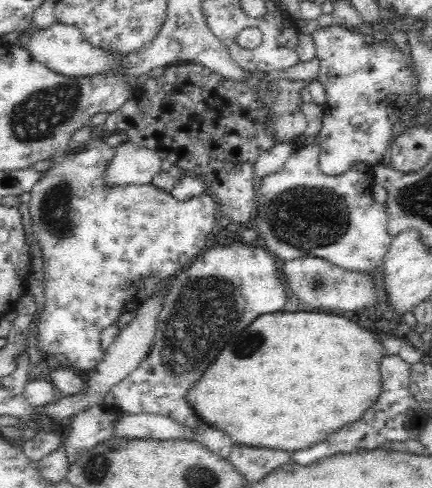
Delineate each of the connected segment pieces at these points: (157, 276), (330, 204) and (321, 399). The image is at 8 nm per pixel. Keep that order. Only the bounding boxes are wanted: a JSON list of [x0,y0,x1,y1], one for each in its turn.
[[29,139,219,374],[255,142,393,273],[186,312,385,451]]

